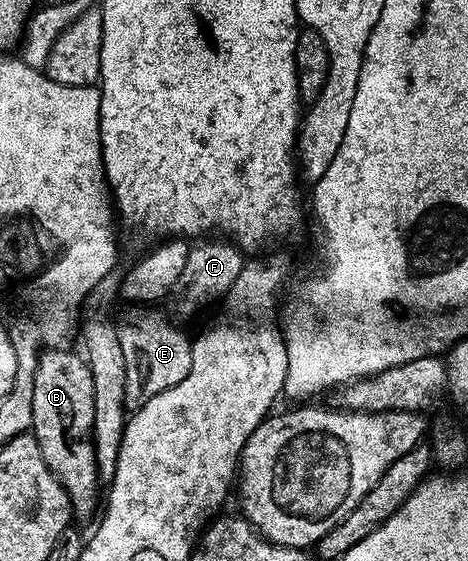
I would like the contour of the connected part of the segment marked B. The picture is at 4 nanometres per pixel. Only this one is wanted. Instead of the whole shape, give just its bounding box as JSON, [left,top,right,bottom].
[30,347,101,518]

